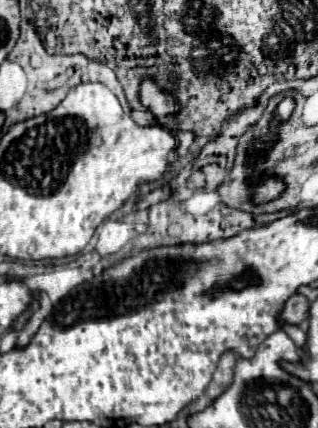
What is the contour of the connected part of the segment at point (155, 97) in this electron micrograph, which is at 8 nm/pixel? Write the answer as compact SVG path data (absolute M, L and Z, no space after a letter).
M146 77L142 81L142 85L140 85L140 101L158 119L162 119L162 117L166 117L166 115L170 115L170 113L176 111L174 99L168 93L160 91L158 85L150 77Z

